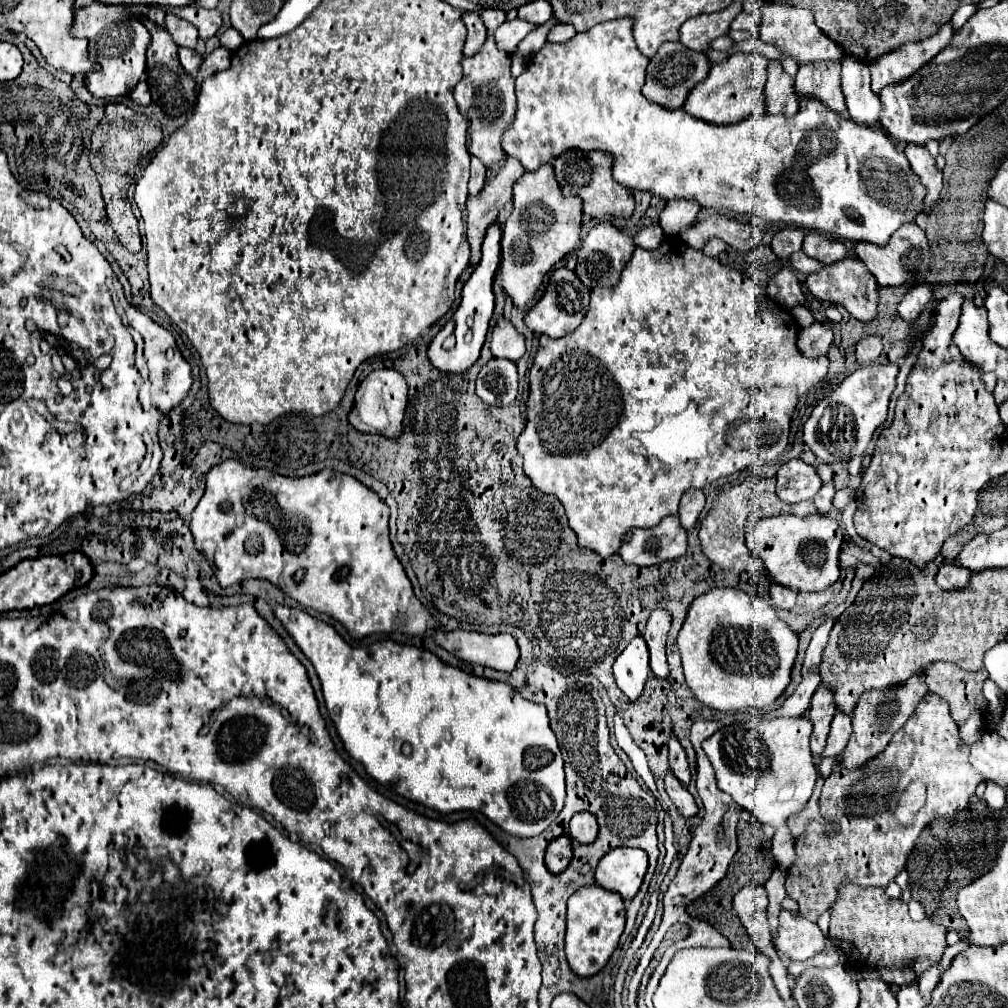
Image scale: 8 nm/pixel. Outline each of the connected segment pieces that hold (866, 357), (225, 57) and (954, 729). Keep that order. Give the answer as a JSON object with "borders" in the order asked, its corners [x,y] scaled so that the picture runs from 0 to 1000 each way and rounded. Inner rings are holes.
{"borders":[[[[869,332],[857,334],[849,342],[851,360],[865,360],[865,358],[869,358],[873,354],[873,350],[875,350],[875,336],[869,334]]],[[[224,47],[212,49],[212,51],[202,59],[202,63],[200,63],[200,66],[198,66],[196,74],[194,74],[194,82],[198,84],[204,76],[208,76],[208,74],[212,74],[212,72],[216,72],[216,70],[222,70],[226,64],[228,64],[228,51],[226,51]]],[[[919,688],[915,695],[911,697],[907,709],[903,711],[903,723],[895,721],[887,727],[883,733],[881,741],[861,755],[859,759],[851,763],[839,763],[833,757],[827,759],[825,769],[817,775],[815,781],[815,791],[813,791],[813,809],[819,814],[825,814],[831,818],[827,828],[819,828],[815,818],[810,814],[804,814],[800,824],[790,832],[788,842],[790,842],[790,854],[782,862],[780,870],[780,888],[786,890],[792,896],[792,906],[800,910],[802,914],[810,914],[817,904],[827,898],[831,890],[831,878],[835,876],[849,876],[855,880],[879,880],[891,866],[897,862],[897,856],[913,828],[913,824],[929,811],[937,809],[946,809],[954,805],[960,799],[960,793],[966,789],[970,777],[974,775],[974,769],[966,765],[966,761],[960,755],[962,741],[952,733],[950,719],[942,709],[940,695],[937,695],[929,688]],[[905,775],[915,775],[921,785],[919,799],[909,807],[907,816],[903,818],[893,818],[887,813],[887,805],[891,801],[891,793],[895,785],[901,783]]]]}

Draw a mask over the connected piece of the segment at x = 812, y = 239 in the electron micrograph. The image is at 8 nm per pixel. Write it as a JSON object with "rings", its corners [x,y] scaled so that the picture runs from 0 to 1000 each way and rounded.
{"rings":[[[810,229],[800,231],[796,249],[802,255],[806,255],[817,263],[825,263],[841,253],[841,245],[835,239],[825,237],[825,235],[815,235],[815,231],[810,231]]]}

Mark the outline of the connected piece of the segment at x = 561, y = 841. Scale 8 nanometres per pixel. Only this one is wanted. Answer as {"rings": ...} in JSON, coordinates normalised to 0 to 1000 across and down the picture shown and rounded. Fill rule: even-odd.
{"rings":[[[558,828],[550,832],[544,842],[542,842],[542,860],[546,866],[558,866],[567,852],[567,840],[565,840],[565,830]]]}

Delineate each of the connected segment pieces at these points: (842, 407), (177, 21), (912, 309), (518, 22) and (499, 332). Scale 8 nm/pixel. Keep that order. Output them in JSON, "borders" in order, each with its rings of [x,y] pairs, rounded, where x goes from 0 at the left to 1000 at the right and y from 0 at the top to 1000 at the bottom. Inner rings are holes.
{"borders":[[[[865,360],[849,366],[829,388],[815,396],[796,424],[796,436],[813,459],[839,459],[849,451],[857,451],[865,430],[879,418],[883,392],[889,384],[889,360]],[[859,386],[859,388],[857,388]]],[[[165,13],[163,27],[165,27],[165,31],[171,35],[171,39],[175,41],[175,45],[179,45],[179,47],[188,47],[188,49],[194,47],[196,29],[194,29],[190,23],[179,19],[175,13]]],[[[907,283],[905,287],[901,287],[901,291],[897,293],[897,297],[891,301],[891,311],[893,314],[905,322],[913,311],[917,309],[919,301],[925,297],[925,289],[921,283]]],[[[510,19],[510,21],[502,21],[498,23],[492,31],[490,31],[490,39],[494,41],[494,47],[500,49],[502,53],[510,53],[514,43],[528,31],[532,29],[532,25],[518,21],[518,19]]],[[[496,314],[488,328],[486,348],[488,354],[514,358],[520,352],[520,334],[510,326],[510,322],[504,316]]]]}

